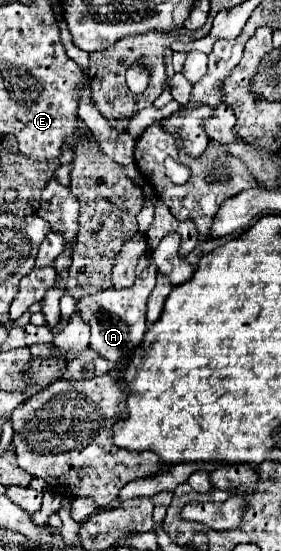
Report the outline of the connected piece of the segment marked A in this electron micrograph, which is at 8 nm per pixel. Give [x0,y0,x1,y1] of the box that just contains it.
[76,254,156,366]

